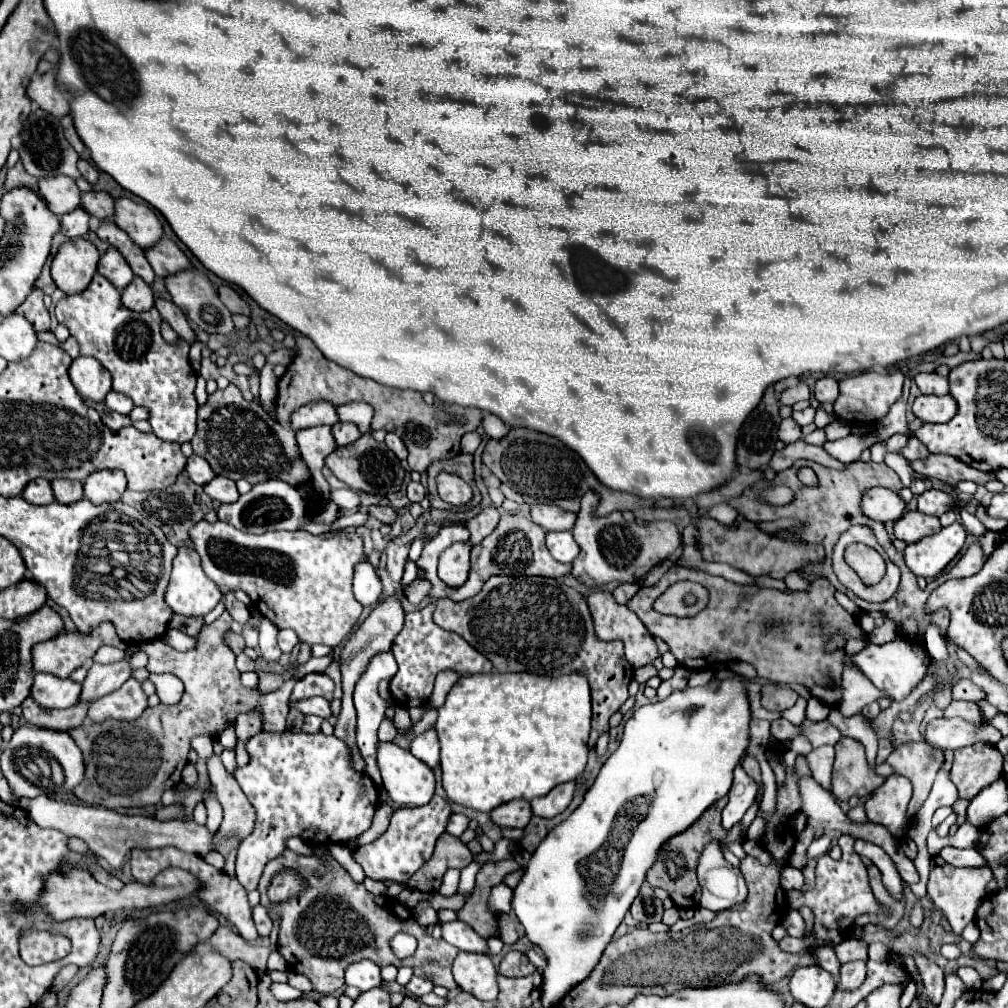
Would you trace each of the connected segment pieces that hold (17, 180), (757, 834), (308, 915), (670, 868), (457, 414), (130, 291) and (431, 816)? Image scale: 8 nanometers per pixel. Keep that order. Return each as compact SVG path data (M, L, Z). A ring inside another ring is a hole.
M17 162L9 172L7 172L7 180L5 180L5 190L13 190L19 186L27 186L31 190L37 192L37 178L31 178L31 174L27 174L23 170L23 164Z
M755 817L752 824L747 831L747 839L759 842L763 835L763 828L765 827L765 822L761 817Z
M315 846L311 856L295 854L286 849L265 866L257 889L261 892L261 904L267 910L279 910L283 914L279 928L279 952L289 962L289 970L307 976L313 982L313 988L321 994L333 994L335 990L343 988L345 968L363 958L369 958L379 966L409 966L419 976L431 976L435 986L443 986L447 990L457 988L451 974L451 964L459 952L455 946L435 940L431 934L427 934L425 926L421 926L413 912L401 902L387 896L369 894L363 884L353 882L345 870L336 868L342 866L331 856L329 846ZM285 868L293 868L305 878L307 888L297 898L275 904L267 898L267 888L271 886L271 880ZM317 872L320 876L317 876ZM397 932L407 932L417 938L415 954L405 960L399 960L389 948L389 940Z
M727 796L719 798L719 802L715 802L715 806L711 806L711 810L707 810L707 814L703 814L703 818L699 818L699 822L695 822L695 826L689 826L683 834L677 834L675 838L671 838L671 842L665 842L663 850L659 850L657 862L653 862L651 870L647 872L647 882L653 888L667 890L671 900L679 908L697 908L699 906L701 890L699 890L695 866L697 866L697 858L699 858L701 850L707 846L707 842L719 840L723 844L723 840L729 840L729 842L742 843L745 839L739 823L731 828L731 832L725 832L721 828L721 810L725 808L725 804L727 804Z
M299 336L297 338L297 348L299 354L297 358L293 358L293 362L287 366L287 372L279 378L279 394L277 394L277 418L281 424L289 422L289 414L295 412L297 408L317 402L317 400L325 400L331 402L333 406L341 406L347 402L367 402L369 406L373 406L375 414L373 414L373 422L371 422L371 430L387 430L387 432L395 432L399 434L399 426L403 428L425 428L425 430L407 430L405 434L401 434L403 444L409 450L409 466L411 470L423 472L427 470L427 466L433 460L443 460L443 458L455 458L461 452L461 438L467 432L477 430L477 426L483 420L483 412L477 408L463 408L463 406L449 406L447 410L437 410L435 406L427 406L421 398L419 392L415 390L397 390L397 388L387 388L383 384L377 384L375 380L367 380L361 378L357 374L353 374L347 368L337 366L335 362L327 360L325 356L321 356L321 350L307 338L307 336Z
M139 276L133 278L133 282L121 292L121 302L133 312L145 312L153 308L153 292L151 286L147 286Z
M437 794L431 798L431 802L427 806L397 808L395 814L391 816L391 824L389 824L387 832L381 838L377 838L373 844L357 846L353 850L353 858L363 868L367 878L381 880L381 882L389 880L389 882L405 884L411 878L411 874L415 874L431 858L435 840L445 832L451 814L453 812L451 812L451 806L447 804L447 800L443 800Z

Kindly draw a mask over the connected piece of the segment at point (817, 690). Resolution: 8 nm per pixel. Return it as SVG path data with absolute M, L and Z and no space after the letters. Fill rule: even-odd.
M673 564L655 586L643 586L627 606L643 620L653 636L667 642L679 664L689 670L709 668L717 662L741 660L751 664L757 670L759 678L769 678L785 684L803 684L815 698L829 706L839 706L841 702L841 660L845 652L837 650L833 654L827 654L825 642L837 630L845 630L847 638L863 636L863 630L857 624L855 616L851 616L837 604L835 588L829 580L823 578L811 582L809 592L785 594L769 588L739 586L721 576ZM679 580L705 584L709 592L709 604L697 616L663 616L651 608L651 604Z

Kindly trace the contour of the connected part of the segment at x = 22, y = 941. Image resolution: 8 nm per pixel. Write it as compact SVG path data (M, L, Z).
M23 930L19 934L19 952L29 966L47 964L65 958L71 952L71 940L55 930Z

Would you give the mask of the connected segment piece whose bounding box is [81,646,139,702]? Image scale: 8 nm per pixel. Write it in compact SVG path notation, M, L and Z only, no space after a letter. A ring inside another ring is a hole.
M131 648L125 650L125 658L115 662L115 664L93 664L89 668L89 674L83 682L83 692L81 692L81 700L85 702L93 702L113 690L117 690L125 680L131 678L133 670L129 666L129 658L137 652L139 648Z

